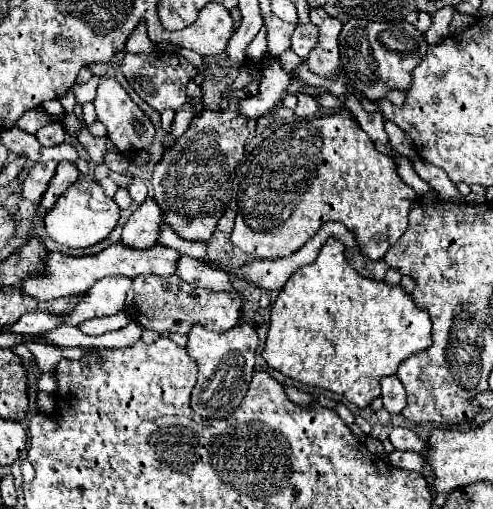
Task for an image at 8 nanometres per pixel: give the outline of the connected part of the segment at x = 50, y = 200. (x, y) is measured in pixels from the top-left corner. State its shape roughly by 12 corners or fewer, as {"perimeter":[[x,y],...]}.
{"perimeter":[[75,162],[57,164],[39,214],[45,214],[57,198],[79,180]]}

